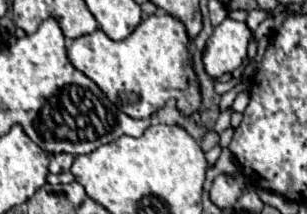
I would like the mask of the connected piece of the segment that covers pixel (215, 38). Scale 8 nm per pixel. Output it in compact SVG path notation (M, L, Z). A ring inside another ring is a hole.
M225 18L209 36L203 54L207 74L221 78L225 72L233 72L247 58L247 44L253 38L245 22Z

